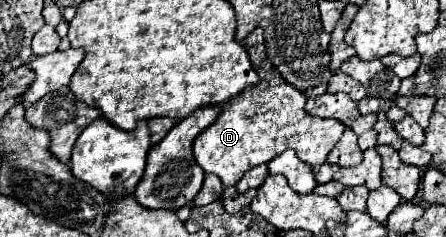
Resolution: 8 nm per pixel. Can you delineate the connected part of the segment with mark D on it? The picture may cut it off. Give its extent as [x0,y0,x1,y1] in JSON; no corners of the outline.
[193,28,345,188]

